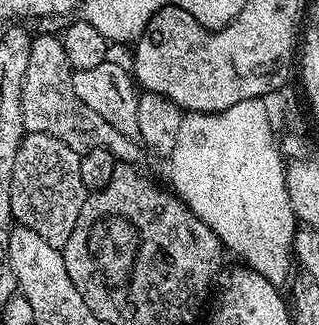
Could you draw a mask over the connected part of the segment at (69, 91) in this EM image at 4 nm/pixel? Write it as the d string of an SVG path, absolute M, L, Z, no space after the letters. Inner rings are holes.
M42 34L31 41L28 72L24 72L24 88L20 96L26 134L46 133L79 152L107 150L119 163L140 161L142 154L144 155L143 147L131 135L122 134L112 128L108 120L96 116L92 108L88 108L74 95L74 89L70 87L71 73L66 64L61 37L54 35L53 38L50 34Z

